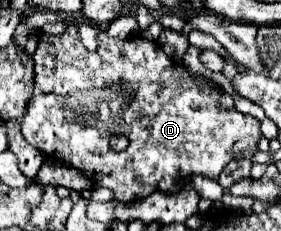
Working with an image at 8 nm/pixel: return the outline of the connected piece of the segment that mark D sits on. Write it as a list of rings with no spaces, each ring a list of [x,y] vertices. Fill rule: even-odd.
[[[68,24],[62,34],[44,34],[40,38],[32,56],[36,84],[22,120],[22,134],[28,144],[58,162],[72,164],[92,182],[110,188],[114,200],[120,202],[150,196],[166,176],[184,180],[202,174],[218,180],[228,162],[250,158],[256,152],[256,142],[262,138],[260,122],[254,116],[240,114],[236,108],[220,110],[218,98],[222,90],[218,86],[214,90],[198,88],[188,70],[170,58],[158,42],[144,40],[138,34],[118,40],[106,32],[100,32],[96,40],[96,52],[88,52],[74,24]],[[112,134],[130,136],[130,148],[120,154],[112,152],[108,146]]]

